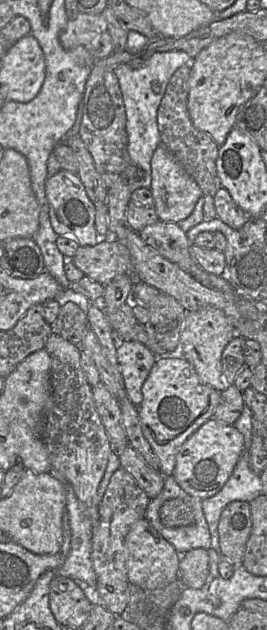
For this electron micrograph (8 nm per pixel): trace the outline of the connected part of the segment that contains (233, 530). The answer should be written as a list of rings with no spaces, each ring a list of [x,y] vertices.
[[[239,500],[229,503],[222,511],[218,524],[222,557],[233,565],[241,565],[251,530],[250,502]]]

